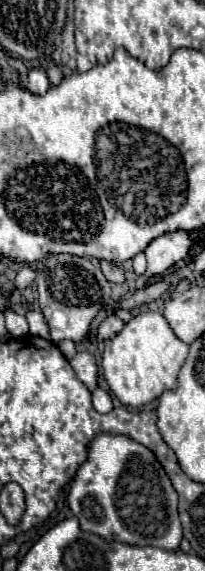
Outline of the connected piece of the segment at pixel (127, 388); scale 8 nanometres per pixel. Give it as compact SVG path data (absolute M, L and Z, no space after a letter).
M140 311L116 337L106 343L102 351L102 375L122 405L138 409L158 399L164 389L174 387L186 355L188 345L174 335L164 315L156 311Z

